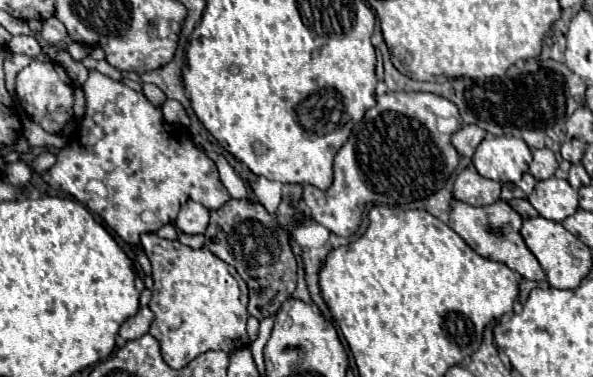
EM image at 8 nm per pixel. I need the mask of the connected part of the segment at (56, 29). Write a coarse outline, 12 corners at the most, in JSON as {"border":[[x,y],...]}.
{"border":[[56,17],[42,23],[42,37],[50,43],[66,41],[66,27]]}

